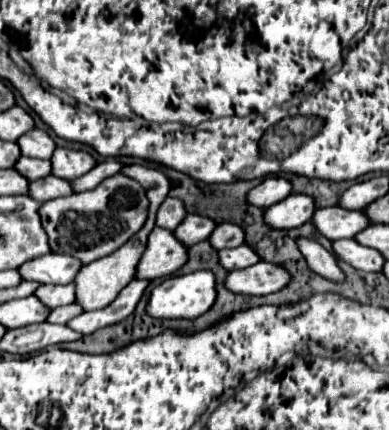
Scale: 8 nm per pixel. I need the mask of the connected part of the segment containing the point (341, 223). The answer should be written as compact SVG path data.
M340 206L318 208L310 218L310 222L328 240L354 238L358 230L370 224L370 220L362 214L362 210L342 210Z

